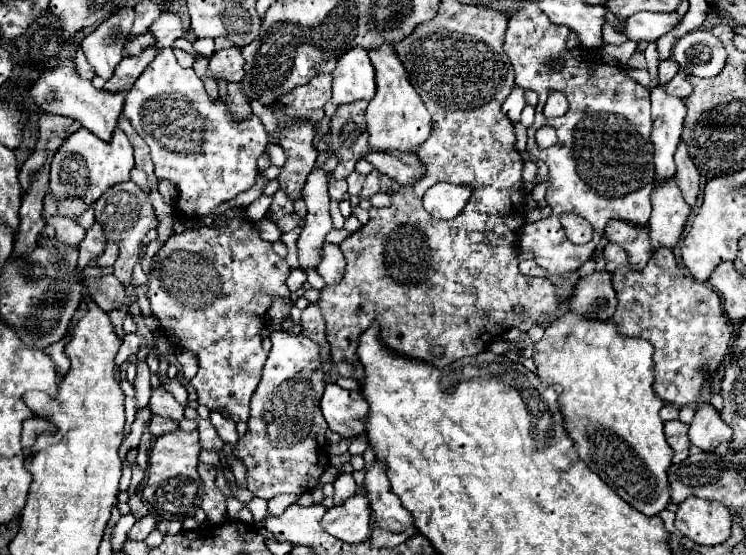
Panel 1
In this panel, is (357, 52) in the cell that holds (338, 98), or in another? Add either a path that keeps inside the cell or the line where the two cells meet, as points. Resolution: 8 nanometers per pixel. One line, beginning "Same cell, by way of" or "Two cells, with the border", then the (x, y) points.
Same cell, by way of (349, 72)

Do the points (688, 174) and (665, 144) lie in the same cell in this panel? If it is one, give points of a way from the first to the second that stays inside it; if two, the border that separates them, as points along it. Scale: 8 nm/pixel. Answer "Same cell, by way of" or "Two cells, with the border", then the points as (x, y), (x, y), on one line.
Two cells, with the border (675, 175), (676, 164), (674, 161), (674, 155), (677, 146), (679, 145), (679, 142), (682, 139)

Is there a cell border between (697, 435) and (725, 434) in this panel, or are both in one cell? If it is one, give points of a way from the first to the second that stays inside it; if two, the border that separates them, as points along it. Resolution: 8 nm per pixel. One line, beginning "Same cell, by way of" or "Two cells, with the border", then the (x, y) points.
Same cell, by way of (711, 433)

